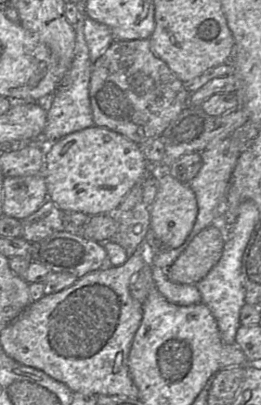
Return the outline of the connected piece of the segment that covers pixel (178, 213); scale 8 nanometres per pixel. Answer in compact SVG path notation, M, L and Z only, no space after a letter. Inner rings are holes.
M167 172L157 175L159 188L150 207L150 229L162 247L177 248L190 234L198 214L198 204L194 191L187 183L182 183Z

